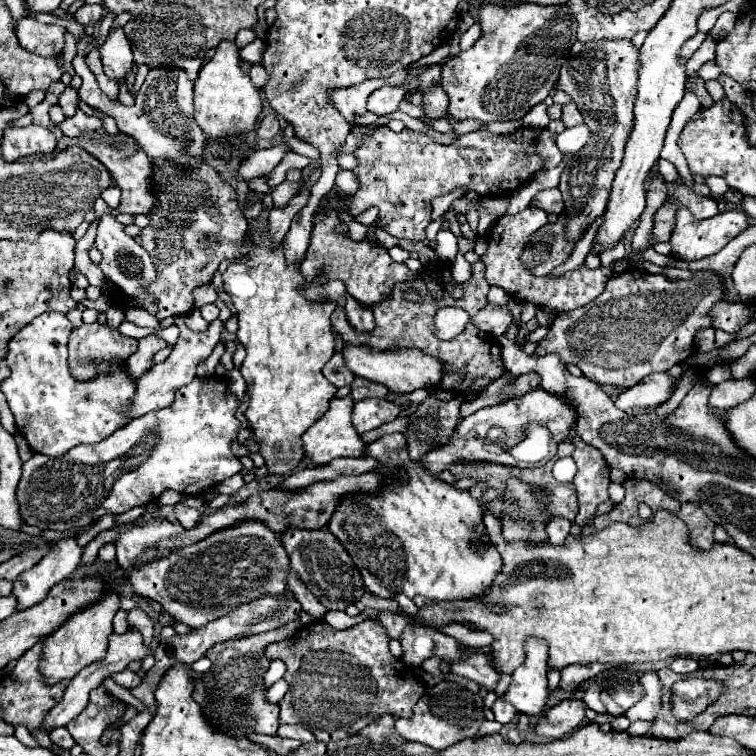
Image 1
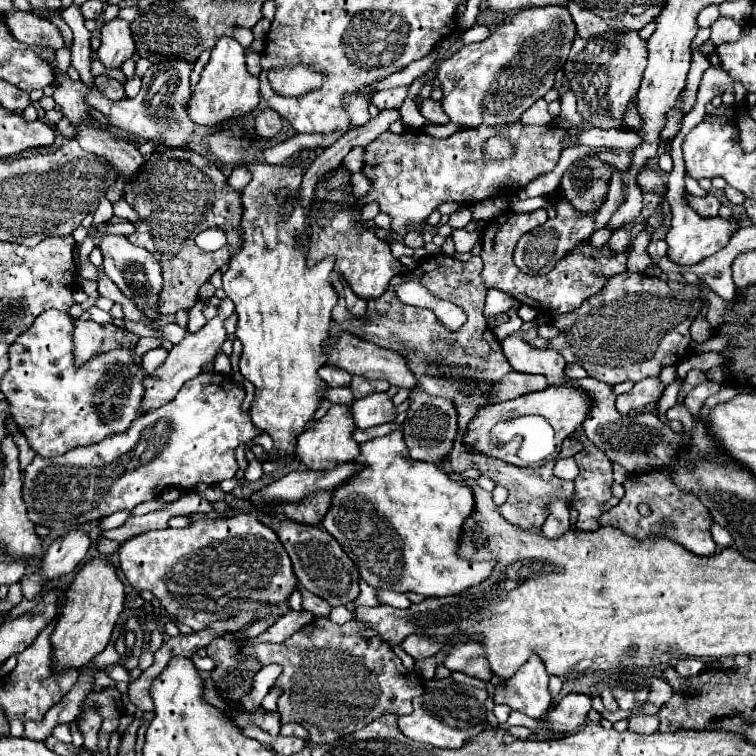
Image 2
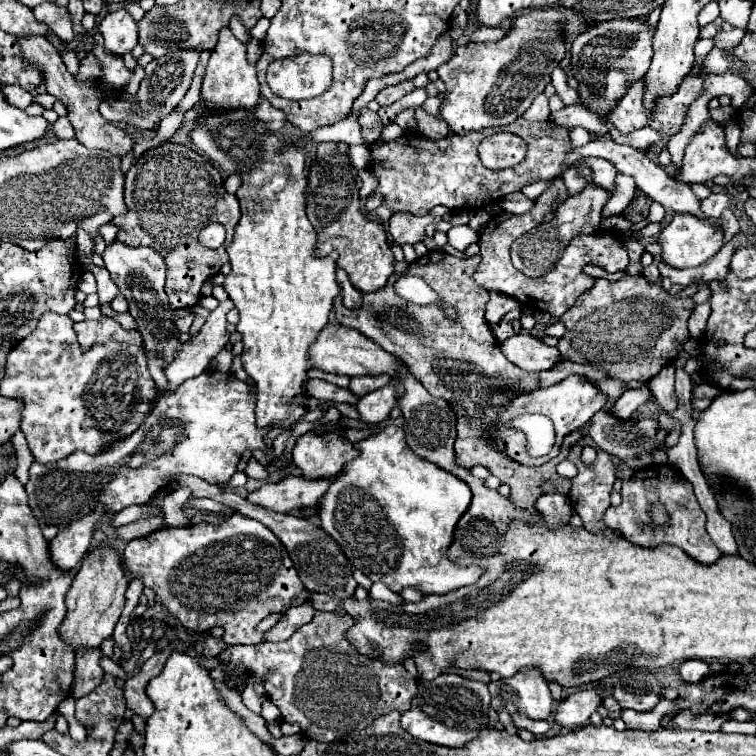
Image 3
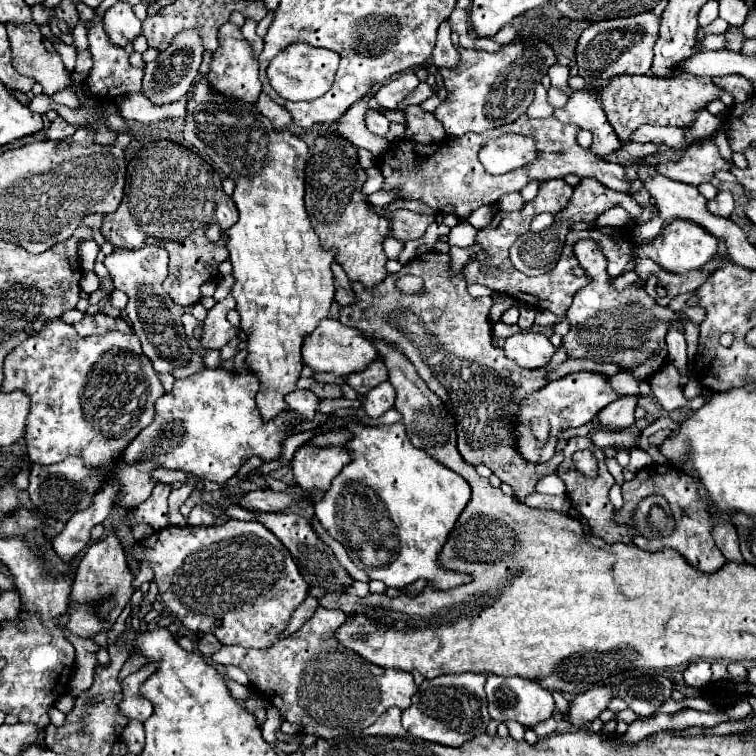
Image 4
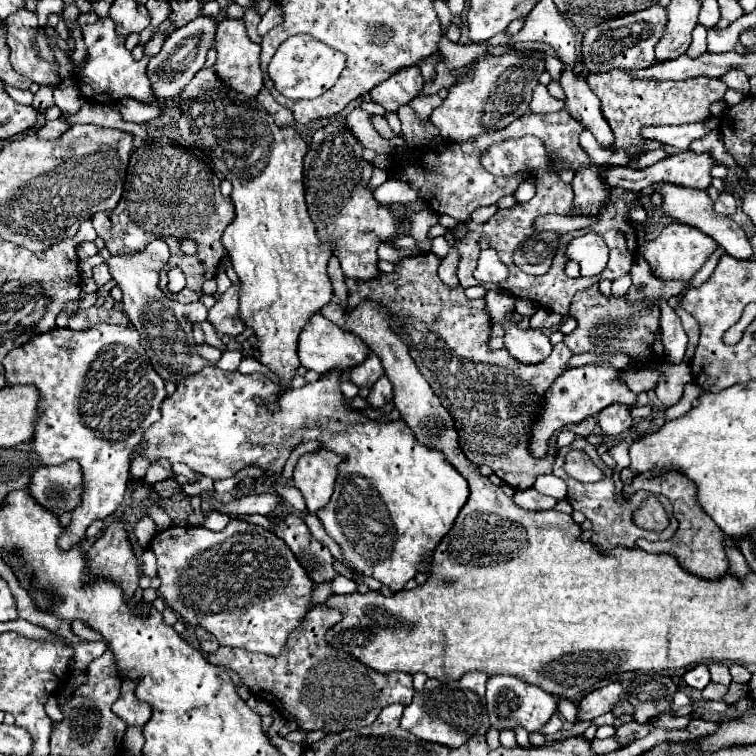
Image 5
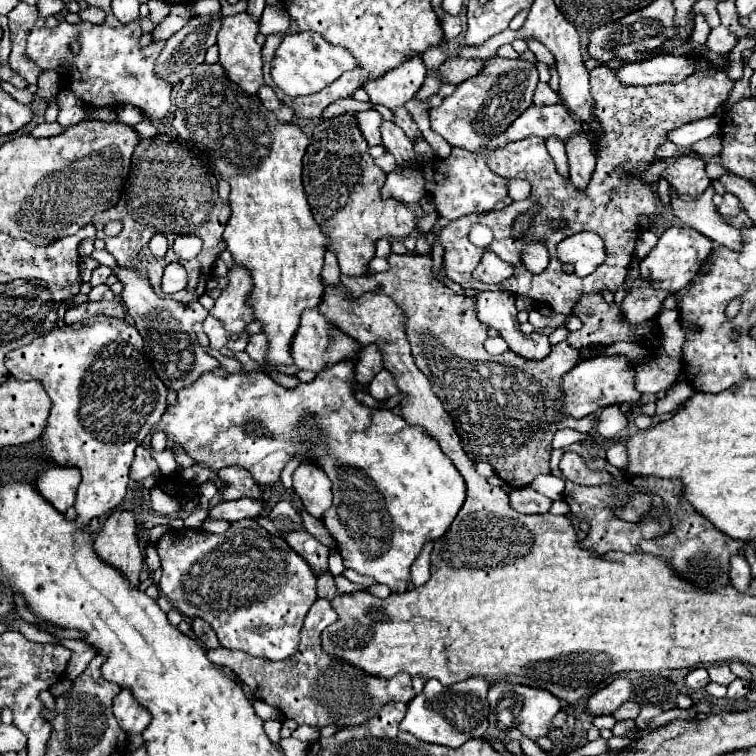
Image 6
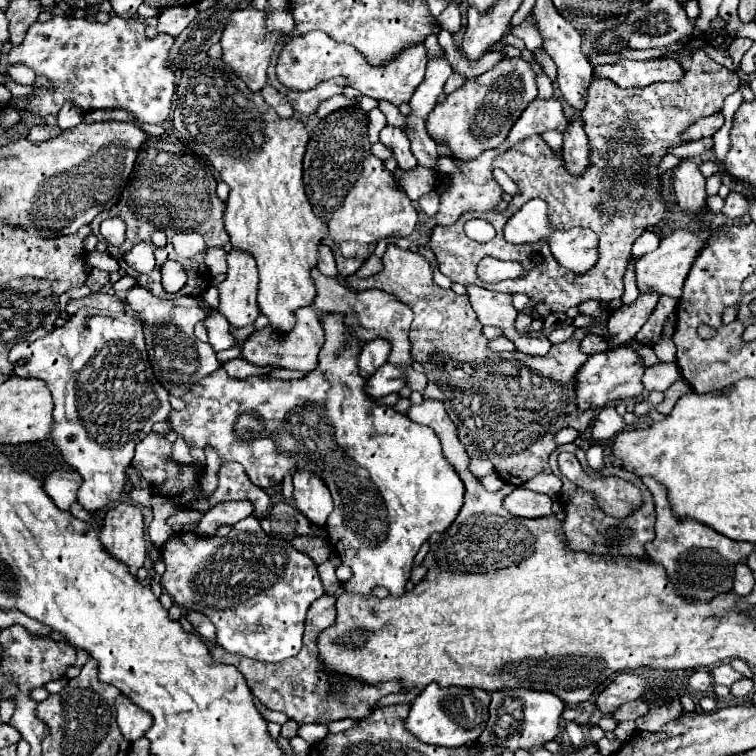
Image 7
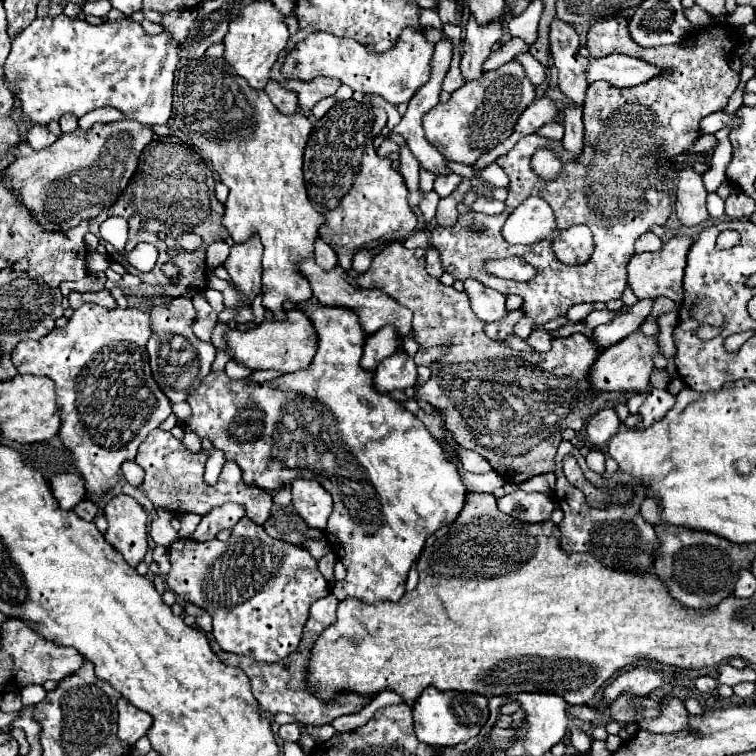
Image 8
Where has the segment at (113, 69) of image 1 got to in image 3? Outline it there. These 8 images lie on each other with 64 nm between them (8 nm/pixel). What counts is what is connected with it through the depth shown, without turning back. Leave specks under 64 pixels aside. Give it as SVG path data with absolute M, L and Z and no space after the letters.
M126 8L108 12L98 30L106 40L106 50L112 54L126 54L138 44L138 24Z

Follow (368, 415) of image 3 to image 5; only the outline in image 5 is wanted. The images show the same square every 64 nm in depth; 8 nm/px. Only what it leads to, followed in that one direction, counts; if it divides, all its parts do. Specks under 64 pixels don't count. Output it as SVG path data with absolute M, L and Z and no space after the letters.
M382 376L382 378L378 378L376 384L372 386L372 390L370 390L370 394L368 394L368 402L370 402L370 406L380 408L380 406L384 406L386 402L390 402L392 396L394 396L394 390L392 390L392 386L390 386L390 380L388 380L386 376Z

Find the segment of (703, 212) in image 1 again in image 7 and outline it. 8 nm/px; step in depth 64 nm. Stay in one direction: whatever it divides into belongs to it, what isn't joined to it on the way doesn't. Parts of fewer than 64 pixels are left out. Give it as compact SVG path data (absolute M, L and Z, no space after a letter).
M730 192L728 198L726 198L726 204L722 208L722 214L726 214L728 218L742 218L748 214L748 208L750 208L750 202L746 200L746 196L742 196L740 192Z

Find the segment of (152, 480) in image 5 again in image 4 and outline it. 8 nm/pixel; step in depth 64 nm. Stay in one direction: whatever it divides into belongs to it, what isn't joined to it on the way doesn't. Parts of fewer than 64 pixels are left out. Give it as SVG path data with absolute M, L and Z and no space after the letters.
M158 467L153 470L150 475L161 483L173 484L176 482L184 483L187 480L186 474L183 471L175 471Z

